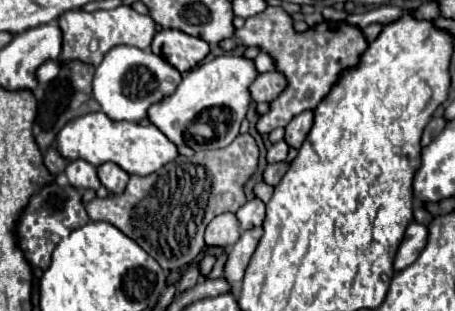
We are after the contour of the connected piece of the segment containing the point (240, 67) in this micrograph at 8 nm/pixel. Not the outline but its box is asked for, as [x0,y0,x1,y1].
[150,54,258,148]

